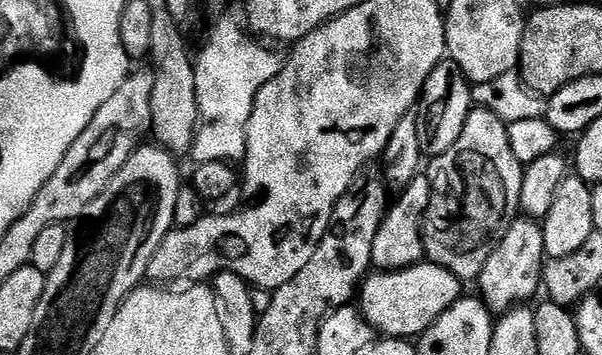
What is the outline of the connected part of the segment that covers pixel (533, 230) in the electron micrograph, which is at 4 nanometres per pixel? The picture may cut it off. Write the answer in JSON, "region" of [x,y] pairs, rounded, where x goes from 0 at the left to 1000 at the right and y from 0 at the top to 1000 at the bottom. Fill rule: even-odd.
{"region":[[[859,614],[847,648],[841,648],[841,670],[827,682],[824,701],[801,749],[794,780],[796,842],[804,848],[812,879],[819,885],[836,885],[849,868],[875,859],[877,842],[890,820],[899,820],[905,741],[902,639],[889,620]]]}

